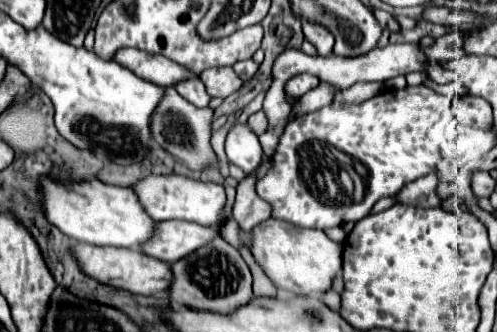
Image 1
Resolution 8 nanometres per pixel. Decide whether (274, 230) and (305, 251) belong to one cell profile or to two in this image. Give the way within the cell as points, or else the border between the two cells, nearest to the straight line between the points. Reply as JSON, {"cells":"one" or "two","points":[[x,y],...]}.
{"cells":"one","points":[[289,245]]}

